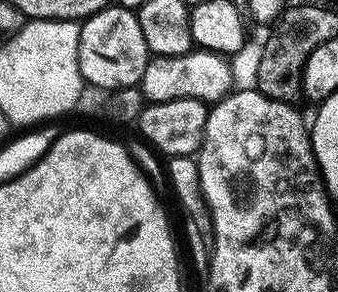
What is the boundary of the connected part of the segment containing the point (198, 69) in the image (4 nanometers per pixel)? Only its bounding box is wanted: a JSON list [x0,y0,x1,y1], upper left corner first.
[139,48,234,104]

